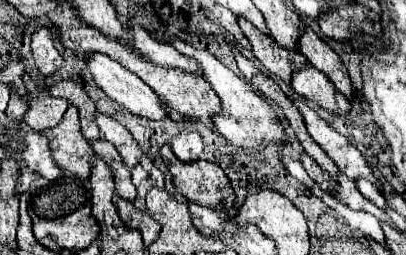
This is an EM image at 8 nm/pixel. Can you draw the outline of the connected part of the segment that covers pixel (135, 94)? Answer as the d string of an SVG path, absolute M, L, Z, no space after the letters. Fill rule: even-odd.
M93 54L87 60L87 68L103 92L129 112L151 120L161 120L167 116L165 106L157 94L139 76L131 74L109 56Z

